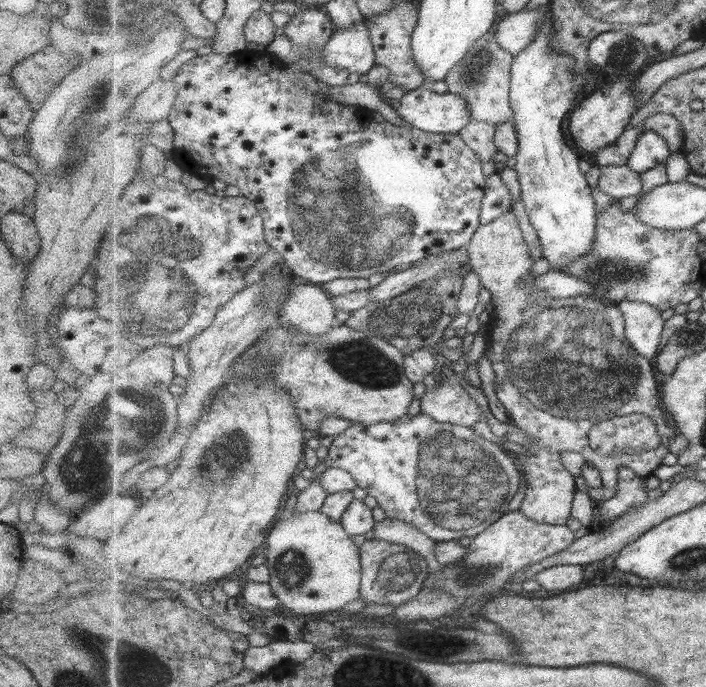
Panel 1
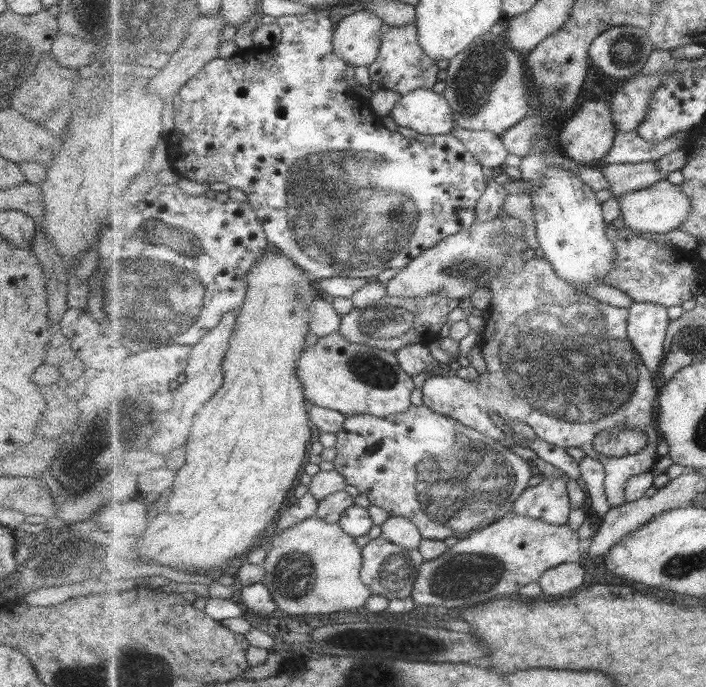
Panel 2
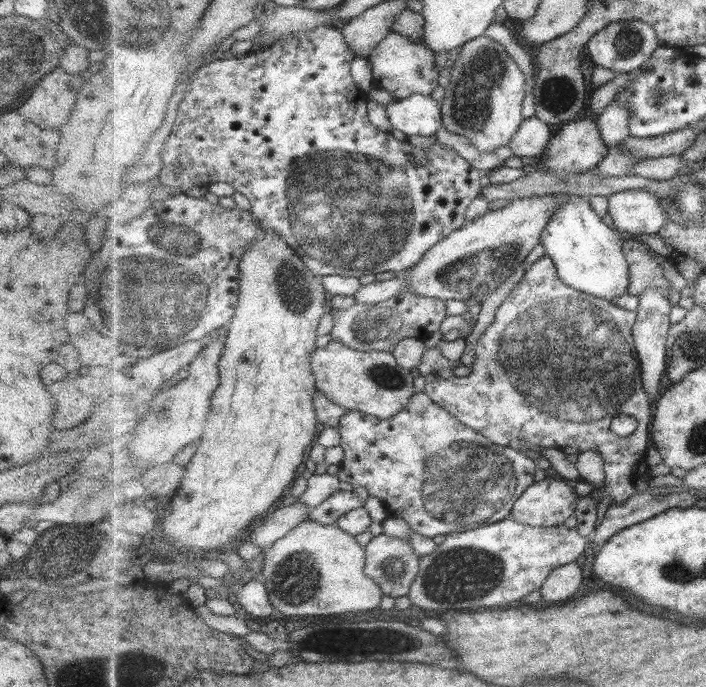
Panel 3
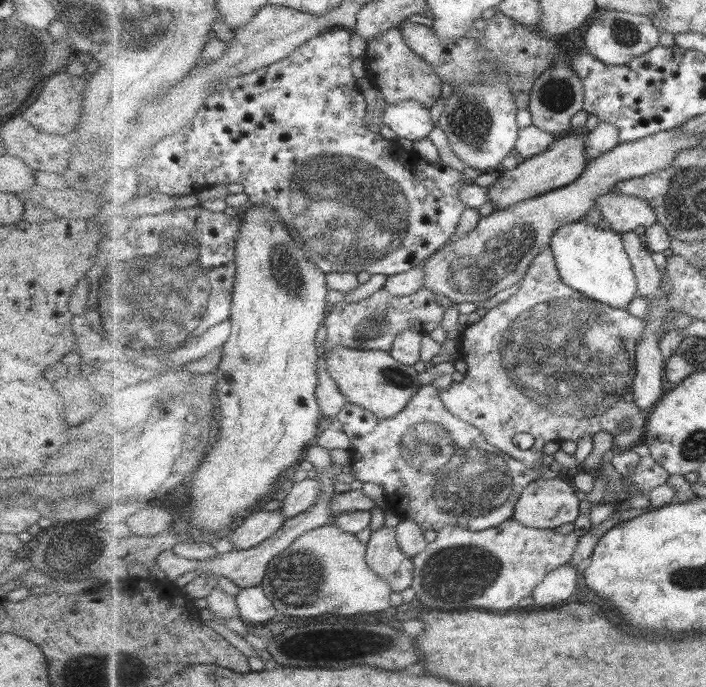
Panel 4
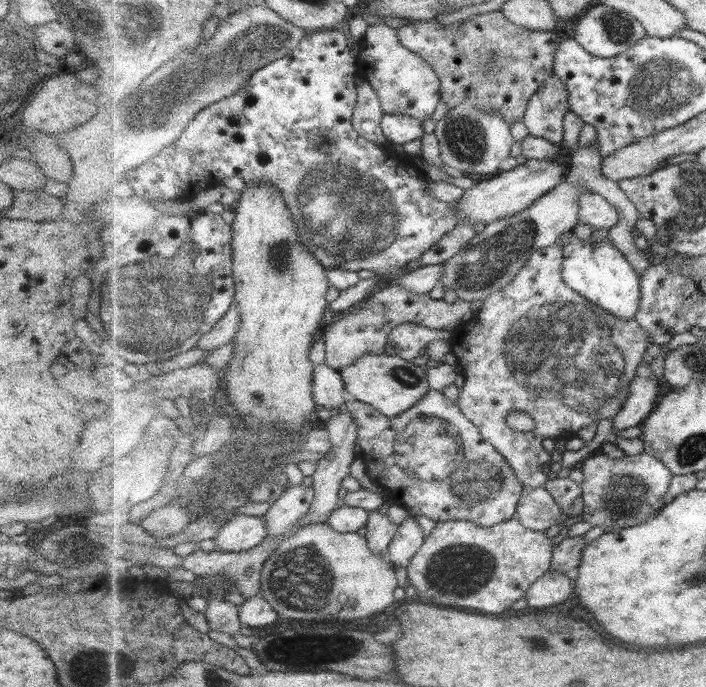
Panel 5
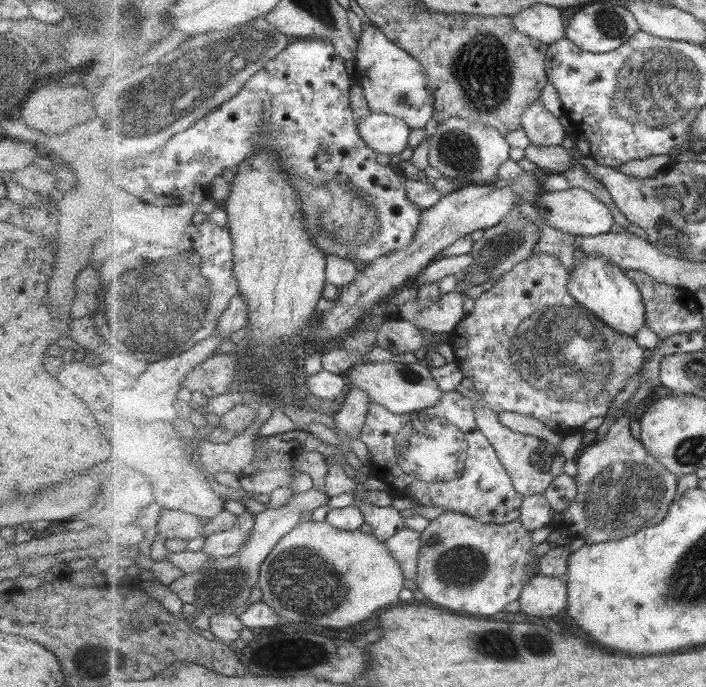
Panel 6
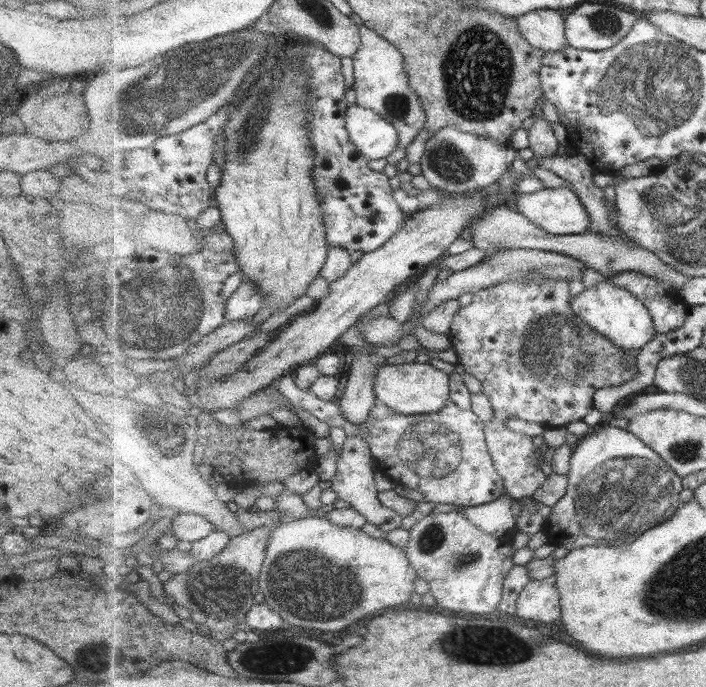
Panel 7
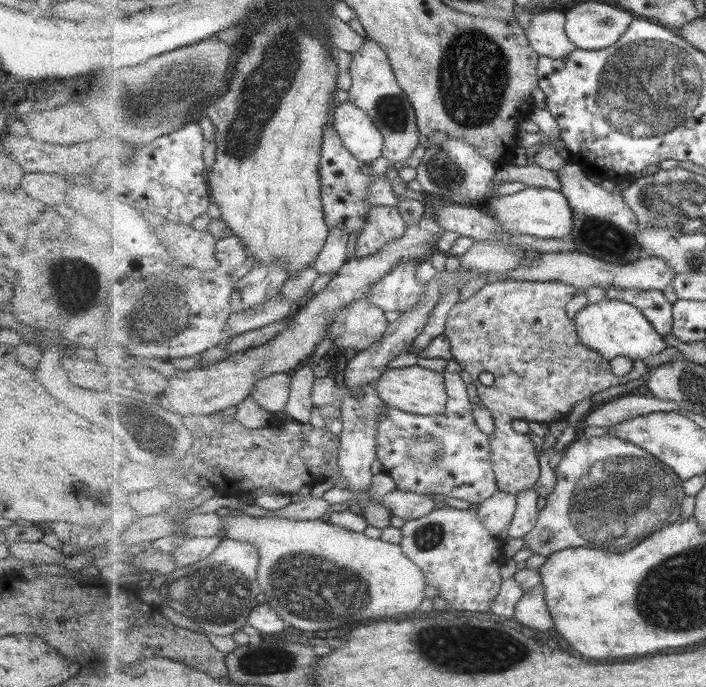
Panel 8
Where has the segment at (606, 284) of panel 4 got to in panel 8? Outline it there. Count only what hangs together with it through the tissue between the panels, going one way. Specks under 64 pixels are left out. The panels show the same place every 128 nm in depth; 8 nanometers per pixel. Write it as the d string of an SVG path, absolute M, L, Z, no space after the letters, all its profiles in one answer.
M605 297L596 303L588 303L575 315L575 323L581 344L599 353L609 362L615 360L617 356L627 356L633 362L643 360L646 363L649 358L665 352L669 346L664 336L653 328L653 324L649 322L641 309L624 300Z

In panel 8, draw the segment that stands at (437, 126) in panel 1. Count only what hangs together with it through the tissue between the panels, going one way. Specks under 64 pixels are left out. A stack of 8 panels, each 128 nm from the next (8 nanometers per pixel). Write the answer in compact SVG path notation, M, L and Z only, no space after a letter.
M349 102L334 112L334 127L343 144L364 164L377 160L385 147L383 135L367 112Z

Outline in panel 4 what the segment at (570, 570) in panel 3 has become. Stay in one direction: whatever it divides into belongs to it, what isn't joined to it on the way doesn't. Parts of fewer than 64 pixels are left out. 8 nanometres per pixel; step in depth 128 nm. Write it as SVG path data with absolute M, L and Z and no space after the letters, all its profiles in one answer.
M565 564L550 572L539 586L535 587L532 598L538 605L552 604L557 606L559 602L573 598L579 584L579 576L572 566Z

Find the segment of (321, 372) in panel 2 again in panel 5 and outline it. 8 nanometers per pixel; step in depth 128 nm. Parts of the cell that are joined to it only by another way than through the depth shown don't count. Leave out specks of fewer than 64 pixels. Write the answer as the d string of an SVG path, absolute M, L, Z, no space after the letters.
M386 354L365 355L357 359L355 364L346 366L340 373L343 375L346 390L356 400L372 404L388 417L399 416L411 410L424 400L432 389L428 374L421 365L414 365L413 361Z

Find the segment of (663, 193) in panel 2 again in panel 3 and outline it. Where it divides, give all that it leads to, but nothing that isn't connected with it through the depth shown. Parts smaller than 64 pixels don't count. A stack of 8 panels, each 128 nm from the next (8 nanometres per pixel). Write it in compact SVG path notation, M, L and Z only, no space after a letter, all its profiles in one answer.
M640 188L616 192L608 201L609 215L620 232L633 236L659 234L669 220L655 194Z

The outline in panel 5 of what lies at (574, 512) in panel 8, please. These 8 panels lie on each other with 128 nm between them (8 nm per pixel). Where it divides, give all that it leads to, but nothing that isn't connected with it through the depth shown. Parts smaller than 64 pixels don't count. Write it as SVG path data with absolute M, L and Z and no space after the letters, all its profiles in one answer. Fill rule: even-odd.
M641 364L630 387L630 395L617 416L613 418L613 428L625 430L633 426L642 426L657 403L657 382L654 370ZM598 450L587 456L581 465L585 475L585 482L581 485L585 508L580 517L592 526L607 526L605 532L649 522L667 504L665 496L674 474L657 457L639 453L613 459Z

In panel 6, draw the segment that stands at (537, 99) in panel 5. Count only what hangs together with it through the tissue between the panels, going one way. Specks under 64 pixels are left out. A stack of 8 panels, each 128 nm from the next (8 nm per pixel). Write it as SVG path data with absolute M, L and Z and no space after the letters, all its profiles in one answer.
M540 101L534 102L525 111L522 123L530 141L537 146L561 146L561 142L566 140L567 131Z

